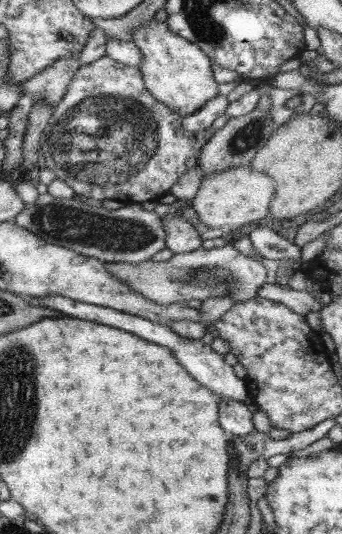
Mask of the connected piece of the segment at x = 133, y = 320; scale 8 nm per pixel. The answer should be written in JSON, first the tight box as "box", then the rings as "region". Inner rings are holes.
{"box":[24,295,248,402],"region":[[[48,295],[42,298],[38,297],[24,297],[28,299],[30,306],[41,306],[42,308],[51,308],[57,310],[62,314],[68,316],[89,320],[98,324],[105,324],[112,328],[119,328],[120,330],[135,334],[146,340],[147,342],[158,344],[164,348],[168,348],[178,362],[204,386],[207,386],[215,395],[222,399],[234,399],[240,402],[248,402],[248,387],[243,378],[238,378],[234,369],[230,364],[226,364],[224,355],[220,355],[208,345],[207,339],[198,341],[185,338],[177,335],[170,325],[161,325],[160,323],[152,322],[147,318],[140,318],[125,312],[115,311],[113,308],[106,308],[95,304],[86,304],[71,298],[66,298],[62,295]]]}

